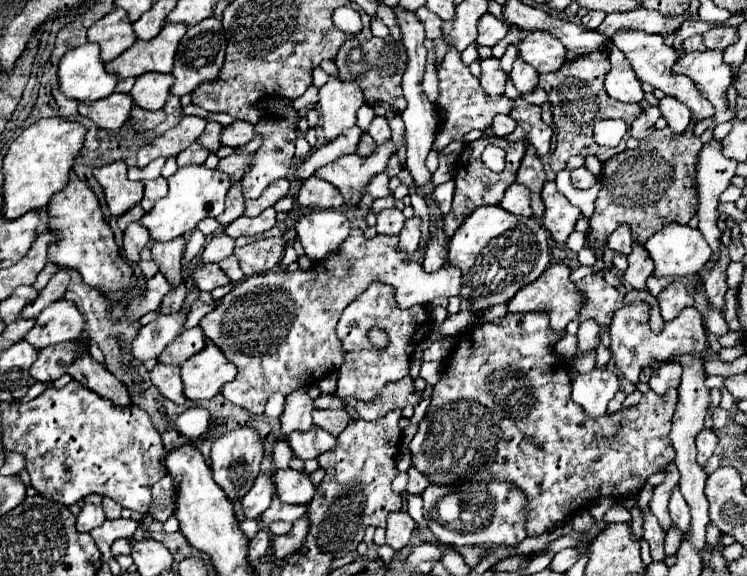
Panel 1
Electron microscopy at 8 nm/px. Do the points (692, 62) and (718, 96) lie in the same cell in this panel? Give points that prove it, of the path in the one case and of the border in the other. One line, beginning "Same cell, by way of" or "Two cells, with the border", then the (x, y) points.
Same cell, by way of (713, 75)

